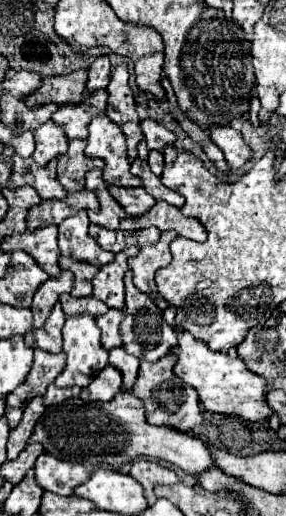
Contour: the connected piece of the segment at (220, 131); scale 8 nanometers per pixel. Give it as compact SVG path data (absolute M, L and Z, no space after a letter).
M209 125L207 131L211 135L211 141L215 141L215 145L223 151L229 167L241 167L251 159L251 149L245 145L241 133L233 127Z

